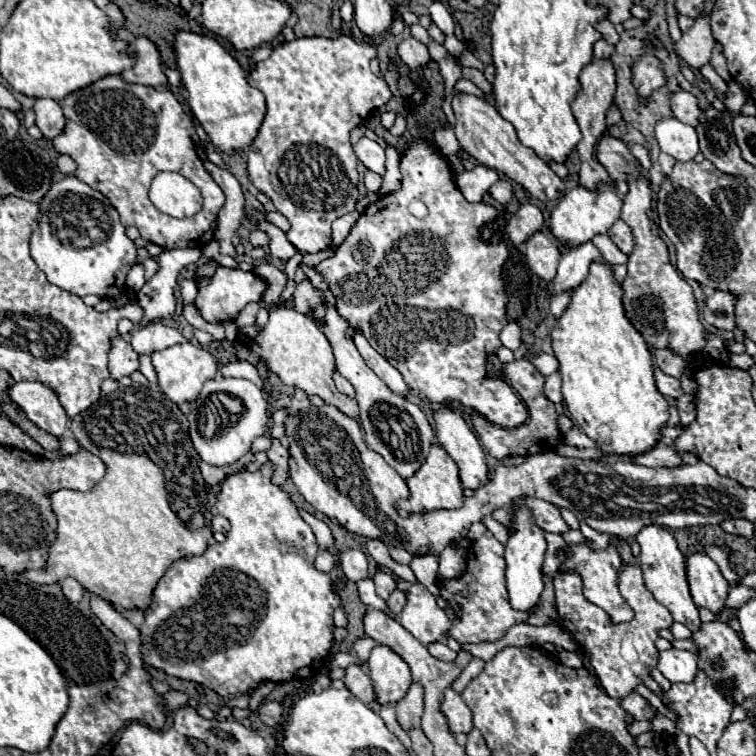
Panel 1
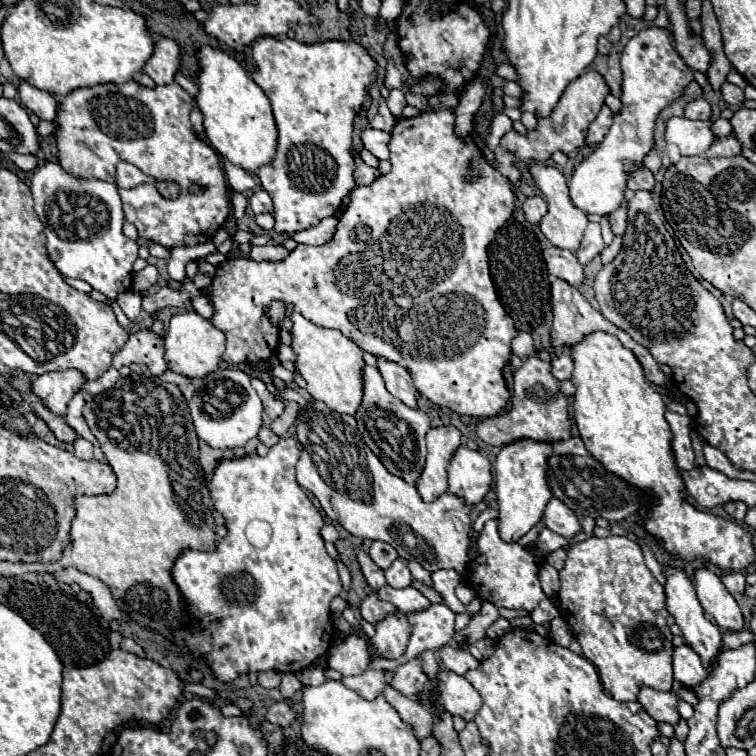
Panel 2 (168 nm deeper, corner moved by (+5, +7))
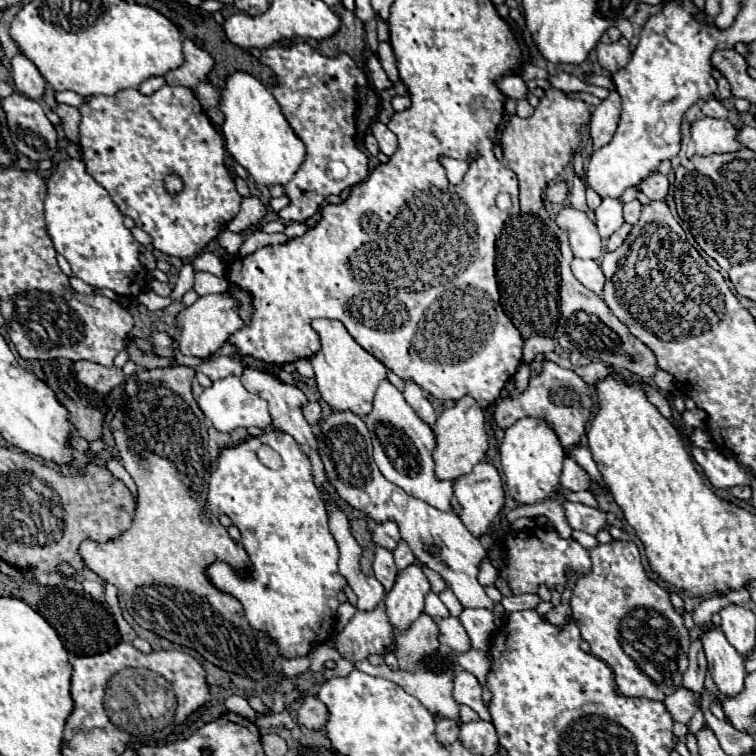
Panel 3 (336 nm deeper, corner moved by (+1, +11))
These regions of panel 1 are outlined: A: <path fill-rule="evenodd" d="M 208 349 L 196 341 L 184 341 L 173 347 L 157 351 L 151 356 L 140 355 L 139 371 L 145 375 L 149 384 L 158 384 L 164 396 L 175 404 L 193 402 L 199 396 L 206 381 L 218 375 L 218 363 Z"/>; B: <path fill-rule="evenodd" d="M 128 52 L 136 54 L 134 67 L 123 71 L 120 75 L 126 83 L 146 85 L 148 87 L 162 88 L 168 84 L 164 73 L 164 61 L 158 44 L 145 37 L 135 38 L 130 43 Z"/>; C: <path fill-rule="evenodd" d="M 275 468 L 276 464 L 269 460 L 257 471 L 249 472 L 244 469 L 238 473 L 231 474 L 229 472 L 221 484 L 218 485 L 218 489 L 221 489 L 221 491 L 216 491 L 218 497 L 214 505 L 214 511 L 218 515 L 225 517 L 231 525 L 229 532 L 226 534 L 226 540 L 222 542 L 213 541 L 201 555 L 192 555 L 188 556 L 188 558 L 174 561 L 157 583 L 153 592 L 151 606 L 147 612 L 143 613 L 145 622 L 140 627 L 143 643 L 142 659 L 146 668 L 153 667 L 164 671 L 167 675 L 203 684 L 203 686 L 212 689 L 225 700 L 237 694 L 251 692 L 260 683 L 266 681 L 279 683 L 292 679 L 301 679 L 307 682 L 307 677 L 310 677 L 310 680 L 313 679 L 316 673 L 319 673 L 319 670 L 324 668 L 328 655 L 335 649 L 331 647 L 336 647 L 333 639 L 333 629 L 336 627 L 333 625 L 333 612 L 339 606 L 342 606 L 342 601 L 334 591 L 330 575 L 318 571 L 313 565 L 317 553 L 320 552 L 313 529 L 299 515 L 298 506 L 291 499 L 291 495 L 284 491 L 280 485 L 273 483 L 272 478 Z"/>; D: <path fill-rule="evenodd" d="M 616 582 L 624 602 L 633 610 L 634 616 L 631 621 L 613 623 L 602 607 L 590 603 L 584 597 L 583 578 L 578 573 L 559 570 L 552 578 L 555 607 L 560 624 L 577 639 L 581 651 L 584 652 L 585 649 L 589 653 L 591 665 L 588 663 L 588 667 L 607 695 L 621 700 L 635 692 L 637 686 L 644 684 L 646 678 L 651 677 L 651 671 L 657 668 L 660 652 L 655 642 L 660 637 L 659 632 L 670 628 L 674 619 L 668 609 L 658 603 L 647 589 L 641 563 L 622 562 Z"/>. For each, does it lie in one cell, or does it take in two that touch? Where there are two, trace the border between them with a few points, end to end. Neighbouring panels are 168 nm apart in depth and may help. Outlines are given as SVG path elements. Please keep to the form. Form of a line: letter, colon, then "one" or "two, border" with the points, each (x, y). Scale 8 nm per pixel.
A: two, border (150, 356), (149, 358), (158, 383)
B: one
C: one
D: one

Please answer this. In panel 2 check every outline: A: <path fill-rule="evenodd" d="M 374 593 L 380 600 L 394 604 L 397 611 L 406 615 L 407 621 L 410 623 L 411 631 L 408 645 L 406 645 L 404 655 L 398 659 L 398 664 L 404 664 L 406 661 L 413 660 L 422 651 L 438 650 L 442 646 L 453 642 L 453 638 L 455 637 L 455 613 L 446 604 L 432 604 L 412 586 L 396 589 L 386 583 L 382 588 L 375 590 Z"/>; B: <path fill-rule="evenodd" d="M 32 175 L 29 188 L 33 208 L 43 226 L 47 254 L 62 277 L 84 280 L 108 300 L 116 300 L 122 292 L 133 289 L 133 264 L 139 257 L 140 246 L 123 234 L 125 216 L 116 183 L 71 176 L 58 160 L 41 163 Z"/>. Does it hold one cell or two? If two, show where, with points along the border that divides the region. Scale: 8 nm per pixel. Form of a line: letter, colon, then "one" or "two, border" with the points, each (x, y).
A: two, border (430, 602), (427, 607), (421, 610), (405, 614)
B: one

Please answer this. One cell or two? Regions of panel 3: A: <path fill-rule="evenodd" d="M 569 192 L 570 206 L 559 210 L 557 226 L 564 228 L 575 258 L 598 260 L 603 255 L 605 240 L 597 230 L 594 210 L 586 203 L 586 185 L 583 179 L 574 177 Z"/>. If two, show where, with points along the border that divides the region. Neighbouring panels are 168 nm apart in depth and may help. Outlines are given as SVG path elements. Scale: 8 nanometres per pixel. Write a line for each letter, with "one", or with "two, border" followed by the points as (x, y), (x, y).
A: two, border (570, 205), (583, 211), (595, 225)

